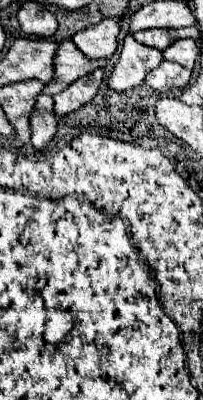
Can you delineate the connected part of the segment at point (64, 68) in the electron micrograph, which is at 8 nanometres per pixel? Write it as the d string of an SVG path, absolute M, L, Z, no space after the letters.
M61 41L59 47L57 47L57 51L55 51L53 67L55 67L55 75L53 75L51 83L47 83L43 87L43 91L49 93L49 95L61 93L75 79L79 79L83 75L89 75L93 69L105 67L105 63L85 59L85 55L81 55L77 51L77 47L75 47L73 41Z

